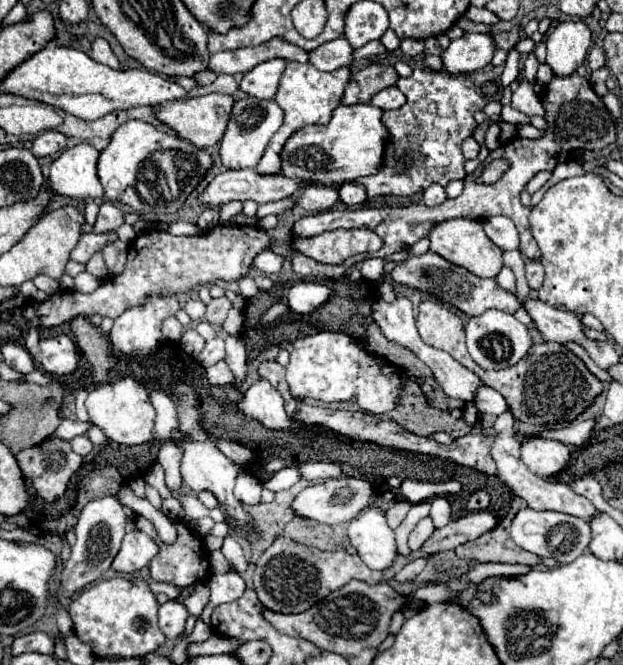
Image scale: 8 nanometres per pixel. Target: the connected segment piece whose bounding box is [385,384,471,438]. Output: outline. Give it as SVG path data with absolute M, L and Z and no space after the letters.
M405 384L401 404L393 412L387 412L385 416L395 424L399 424L403 430L423 438L435 432L445 432L453 438L461 438L467 432L471 432L471 426L463 422L461 414L463 414L461 410L445 412L445 410L427 406L425 400L415 396L413 384Z

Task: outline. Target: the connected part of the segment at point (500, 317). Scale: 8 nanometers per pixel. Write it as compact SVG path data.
M487 310L481 316L473 316L465 326L465 336L471 358L485 370L509 368L517 364L521 358L525 358L529 348L533 346L533 338L529 330L513 314L501 310Z

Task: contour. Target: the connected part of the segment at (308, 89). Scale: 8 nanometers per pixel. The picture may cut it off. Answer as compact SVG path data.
M287 62L285 72L281 74L281 84L279 84L279 92L275 96L275 102L283 108L285 112L285 122L283 126L275 132L275 136L271 138L271 142L267 144L267 150L261 158L261 162L257 164L259 174L277 174L279 166L281 166L281 158L279 152L283 148L283 144L287 142L287 138L307 126L307 124L329 124L331 120L331 112L341 104L343 98L343 90L347 88L347 82L351 80L351 70L349 68L339 68L335 72L321 72L317 70L313 64L299 64L299 62Z

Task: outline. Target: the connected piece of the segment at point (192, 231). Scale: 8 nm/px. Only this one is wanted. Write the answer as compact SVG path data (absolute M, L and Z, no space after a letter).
M177 222L177 224L171 224L169 226L169 232L171 234L181 234L181 236L197 236L197 234L201 234L201 230L197 230L195 226L191 226L191 224L187 224L187 222Z

